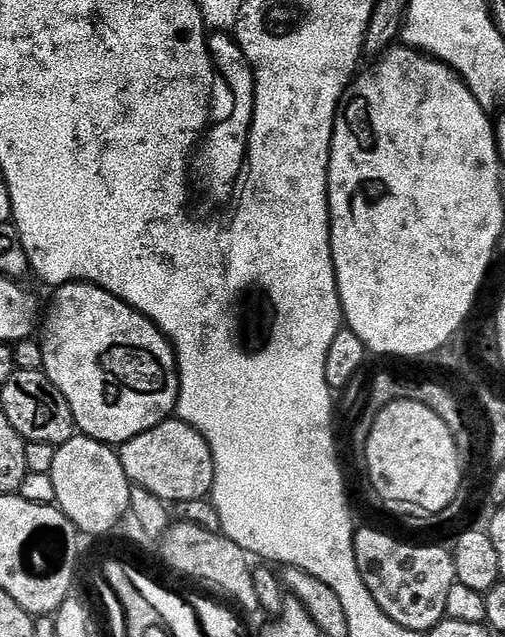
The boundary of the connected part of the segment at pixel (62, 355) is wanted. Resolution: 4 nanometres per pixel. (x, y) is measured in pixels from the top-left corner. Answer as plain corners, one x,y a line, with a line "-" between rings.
67,283
52,292
49,316
44,316
45,332
39,335
43,349
43,370
63,393
73,414
76,430
100,443
120,445
139,437
147,429
165,422
174,414
181,389
175,348
163,332
145,315
128,307
122,299
94,283

